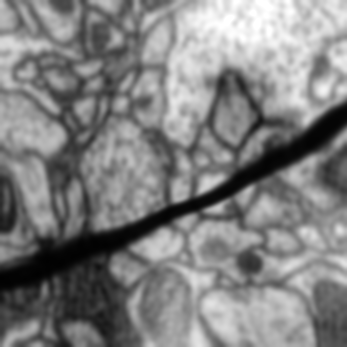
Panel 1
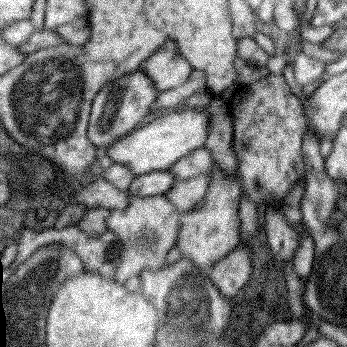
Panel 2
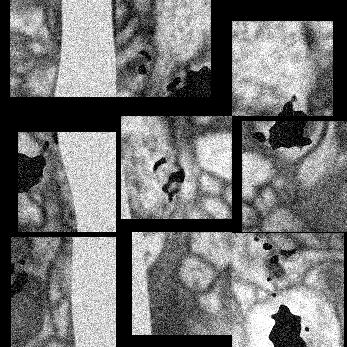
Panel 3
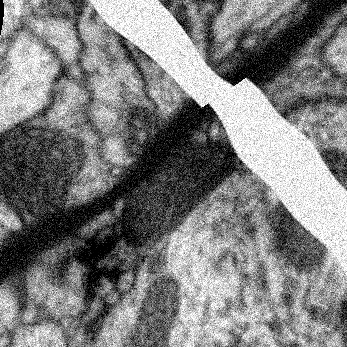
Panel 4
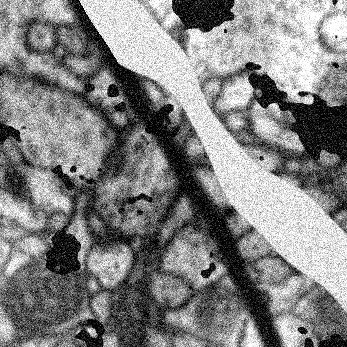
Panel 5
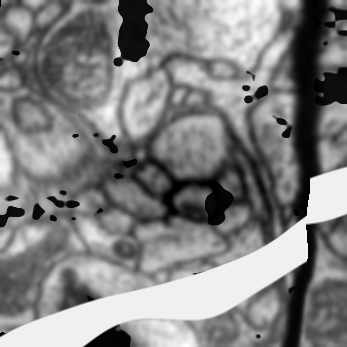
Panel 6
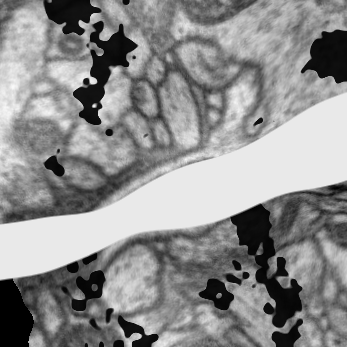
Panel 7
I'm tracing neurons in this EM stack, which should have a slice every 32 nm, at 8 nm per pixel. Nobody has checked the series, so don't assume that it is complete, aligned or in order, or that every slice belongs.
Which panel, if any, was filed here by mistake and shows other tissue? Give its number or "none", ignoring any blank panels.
4

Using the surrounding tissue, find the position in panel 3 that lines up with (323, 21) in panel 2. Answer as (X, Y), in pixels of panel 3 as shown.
(39, 35)

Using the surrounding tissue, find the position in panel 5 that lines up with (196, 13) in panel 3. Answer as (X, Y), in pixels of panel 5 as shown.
(238, 26)

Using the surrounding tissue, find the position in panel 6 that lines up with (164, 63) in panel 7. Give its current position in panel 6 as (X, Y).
(146, 163)

